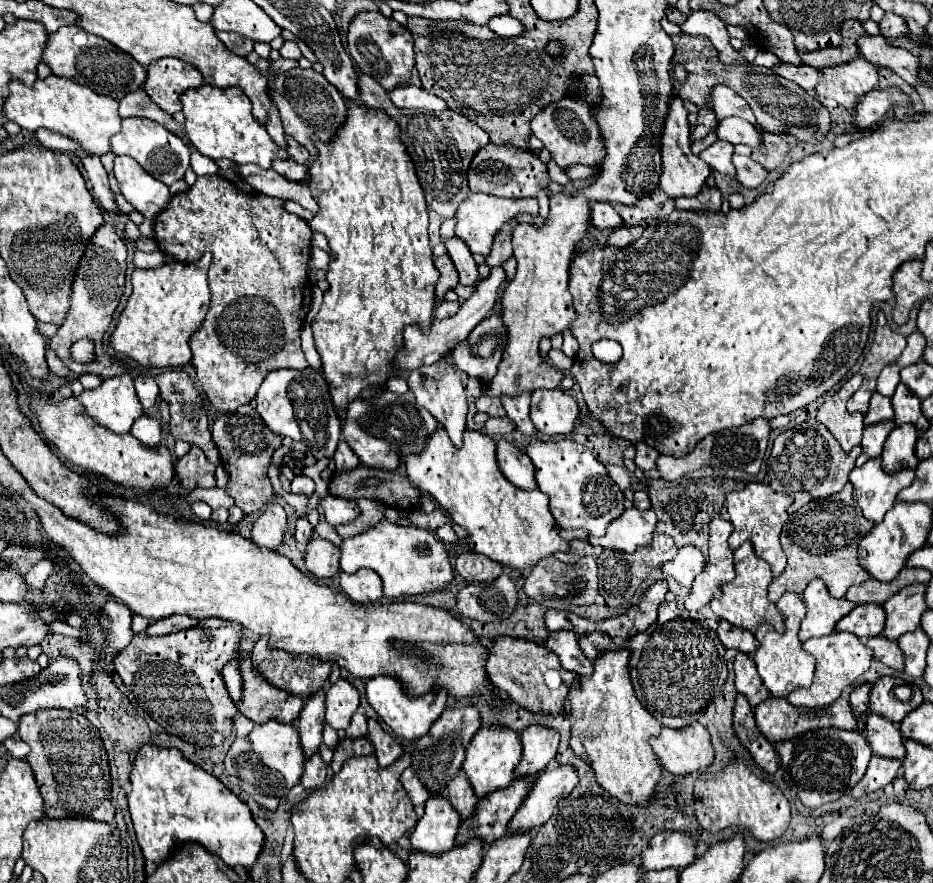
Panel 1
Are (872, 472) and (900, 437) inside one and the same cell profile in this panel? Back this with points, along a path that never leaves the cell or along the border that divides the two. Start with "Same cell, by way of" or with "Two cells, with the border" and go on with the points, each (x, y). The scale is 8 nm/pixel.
Two cells, with the border (880, 458), (883, 470), (886, 473), (895, 475), (899, 472), (902, 472), (903, 470), (914, 470)

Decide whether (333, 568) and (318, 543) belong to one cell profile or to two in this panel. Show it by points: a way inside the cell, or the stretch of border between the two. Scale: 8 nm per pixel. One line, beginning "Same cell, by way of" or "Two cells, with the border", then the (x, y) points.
Same cell, by way of (329, 572)

